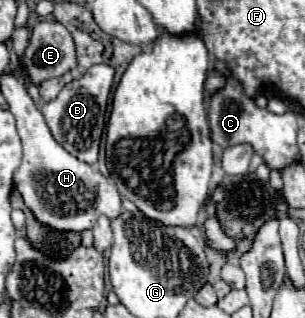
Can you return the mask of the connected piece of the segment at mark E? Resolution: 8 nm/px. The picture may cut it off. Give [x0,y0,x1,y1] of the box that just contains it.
[20,22,76,84]

